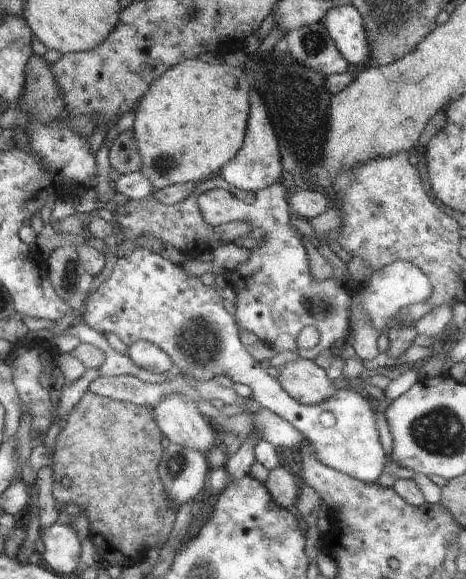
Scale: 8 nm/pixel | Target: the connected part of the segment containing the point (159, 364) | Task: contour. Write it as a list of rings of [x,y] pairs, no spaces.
[[[146,340],[134,342],[128,348],[127,354],[138,368],[152,372],[152,374],[170,372],[174,365],[168,354],[162,352],[158,346],[154,346],[152,342],[146,342]]]

